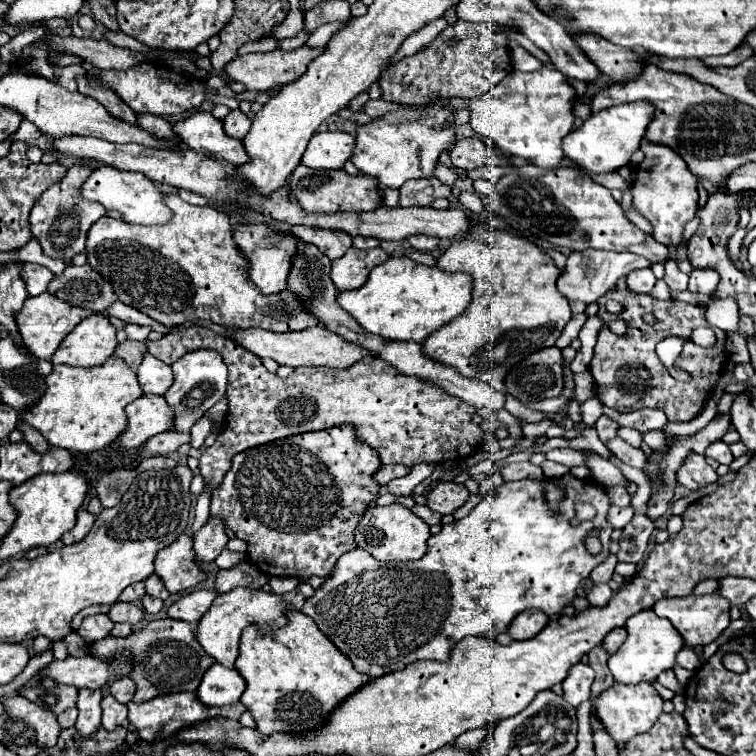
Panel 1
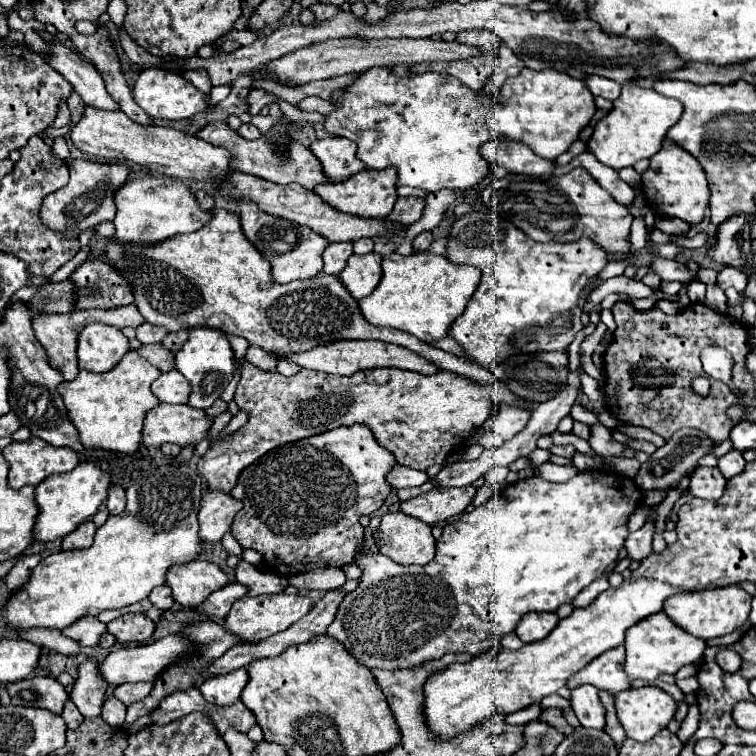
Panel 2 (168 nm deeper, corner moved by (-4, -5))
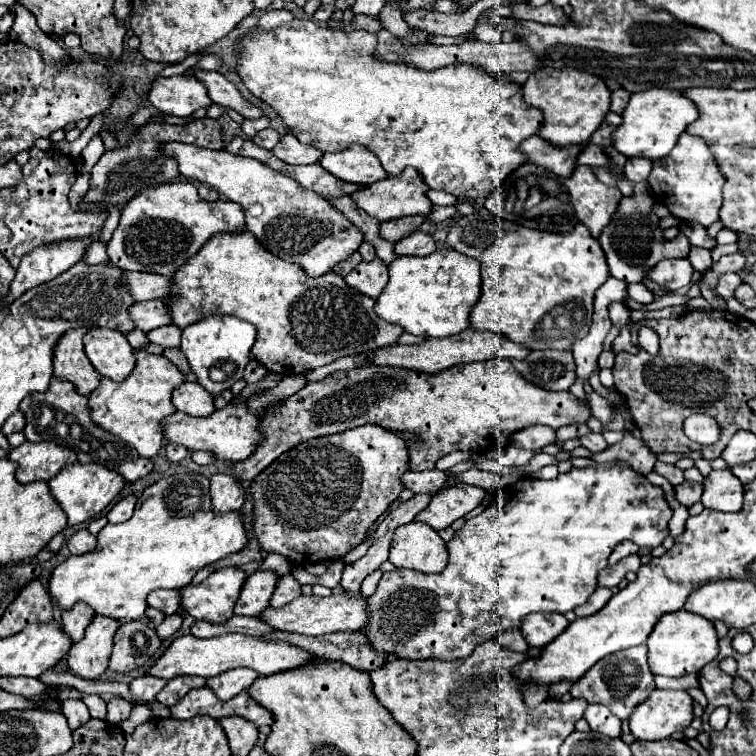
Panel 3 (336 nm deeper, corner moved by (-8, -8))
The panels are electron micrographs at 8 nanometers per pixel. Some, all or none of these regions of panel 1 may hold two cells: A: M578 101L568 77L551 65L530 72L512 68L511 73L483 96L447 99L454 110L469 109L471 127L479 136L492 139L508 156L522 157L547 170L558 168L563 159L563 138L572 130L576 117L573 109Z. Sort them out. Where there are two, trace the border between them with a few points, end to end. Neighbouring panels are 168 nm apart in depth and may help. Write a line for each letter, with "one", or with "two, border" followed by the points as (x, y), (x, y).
A: one

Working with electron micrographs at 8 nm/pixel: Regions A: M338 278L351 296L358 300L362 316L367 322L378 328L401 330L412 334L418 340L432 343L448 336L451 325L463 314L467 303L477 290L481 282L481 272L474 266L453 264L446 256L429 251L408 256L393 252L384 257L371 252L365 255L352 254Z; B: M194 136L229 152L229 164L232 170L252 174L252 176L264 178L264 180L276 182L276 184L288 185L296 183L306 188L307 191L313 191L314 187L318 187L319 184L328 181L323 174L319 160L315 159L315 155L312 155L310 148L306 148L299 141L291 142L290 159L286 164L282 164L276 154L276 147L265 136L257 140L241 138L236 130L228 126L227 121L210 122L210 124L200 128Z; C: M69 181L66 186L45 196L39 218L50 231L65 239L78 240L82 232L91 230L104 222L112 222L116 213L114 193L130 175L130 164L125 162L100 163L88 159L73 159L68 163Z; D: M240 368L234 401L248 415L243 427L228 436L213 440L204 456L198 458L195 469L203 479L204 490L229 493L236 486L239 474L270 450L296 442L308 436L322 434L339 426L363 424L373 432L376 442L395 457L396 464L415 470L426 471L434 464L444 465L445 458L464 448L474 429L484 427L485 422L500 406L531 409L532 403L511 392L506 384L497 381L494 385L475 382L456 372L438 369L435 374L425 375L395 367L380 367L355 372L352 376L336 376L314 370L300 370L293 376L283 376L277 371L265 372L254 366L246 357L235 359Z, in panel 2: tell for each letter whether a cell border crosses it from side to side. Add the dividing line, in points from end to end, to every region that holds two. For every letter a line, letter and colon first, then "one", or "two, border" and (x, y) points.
A: two, border (382, 257), (381, 277), (378, 284), (358, 301)
B: one
C: one
D: one

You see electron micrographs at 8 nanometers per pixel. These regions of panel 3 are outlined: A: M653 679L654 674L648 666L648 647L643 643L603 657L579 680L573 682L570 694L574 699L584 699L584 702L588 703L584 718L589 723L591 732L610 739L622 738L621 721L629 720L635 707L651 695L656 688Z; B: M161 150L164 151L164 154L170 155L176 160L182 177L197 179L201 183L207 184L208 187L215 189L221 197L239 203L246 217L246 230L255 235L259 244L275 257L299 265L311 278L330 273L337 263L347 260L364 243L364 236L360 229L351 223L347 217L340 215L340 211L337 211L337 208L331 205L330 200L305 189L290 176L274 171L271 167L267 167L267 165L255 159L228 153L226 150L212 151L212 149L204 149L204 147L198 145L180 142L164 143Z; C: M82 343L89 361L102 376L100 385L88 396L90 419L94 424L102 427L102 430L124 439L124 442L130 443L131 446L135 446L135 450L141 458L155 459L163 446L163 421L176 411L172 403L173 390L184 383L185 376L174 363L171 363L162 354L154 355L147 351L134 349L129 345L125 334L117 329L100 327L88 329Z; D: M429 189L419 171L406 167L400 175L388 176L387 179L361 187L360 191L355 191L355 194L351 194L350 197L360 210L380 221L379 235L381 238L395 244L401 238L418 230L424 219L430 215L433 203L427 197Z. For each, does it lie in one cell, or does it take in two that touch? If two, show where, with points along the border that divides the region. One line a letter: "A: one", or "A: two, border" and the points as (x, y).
A: two, border (588, 704), (600, 703), (621, 720)
B: one
C: two, border (136, 350), (134, 366), (130, 373), (122, 380), (102, 378)
D: two, border (424, 218), (420, 214), (412, 214), (380, 222)

